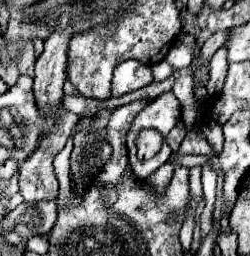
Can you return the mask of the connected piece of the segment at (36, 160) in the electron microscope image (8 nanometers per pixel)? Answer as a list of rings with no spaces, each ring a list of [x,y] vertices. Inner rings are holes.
[[[63,110],[63,122],[55,126],[55,134],[51,134],[51,138],[47,138],[47,142],[43,142],[43,146],[39,146],[39,150],[19,166],[19,188],[25,202],[57,198],[59,182],[53,172],[53,158],[65,146],[79,120],[81,118],[77,114]]]

